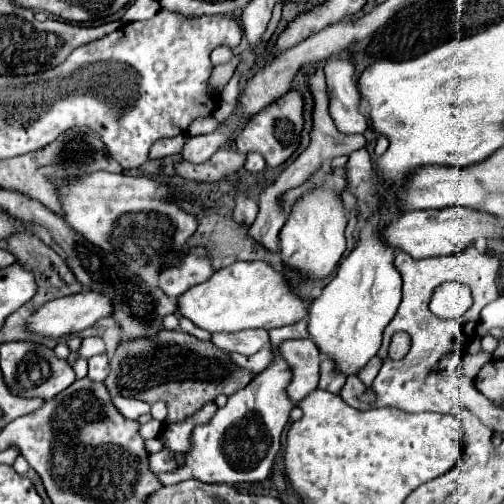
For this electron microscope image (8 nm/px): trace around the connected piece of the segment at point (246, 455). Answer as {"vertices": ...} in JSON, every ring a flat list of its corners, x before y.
{"vertices":[[299,321,287,327,271,329,271,347,273,347,273,365,257,373,249,385,233,393,225,407,217,409,211,421,201,423,191,433,191,451,185,453,185,461,175,471,159,473,161,485,173,485,185,479,199,479,203,483,255,483,271,475,275,455,281,447,281,431,289,421,293,409,287,399,285,387,291,379,291,371,285,359,279,353,281,341,289,339,307,339,307,321]]}

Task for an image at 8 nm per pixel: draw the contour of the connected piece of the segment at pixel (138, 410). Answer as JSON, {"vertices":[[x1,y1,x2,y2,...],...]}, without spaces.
{"vertices":[[113,397,113,405,117,405,117,411,129,419,137,419,139,415,149,411,149,403,139,399,125,399,125,397]]}

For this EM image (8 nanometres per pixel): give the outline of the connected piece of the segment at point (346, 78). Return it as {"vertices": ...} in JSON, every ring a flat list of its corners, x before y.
{"vertices":[[331,57,329,61,325,61,323,65,325,69,325,77,327,77,327,93,329,93,329,115,333,115,333,121,337,125,337,129,345,135,353,135,353,133,363,133,369,123,365,119,365,115,361,113,361,97,357,91,357,85,353,81,355,75,355,65,349,59,341,59,341,57]]}

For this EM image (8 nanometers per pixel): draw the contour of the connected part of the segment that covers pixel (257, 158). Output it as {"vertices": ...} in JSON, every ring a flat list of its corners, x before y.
{"vertices":[[249,153,247,155,247,163,245,163,245,169,249,171,249,173,261,173,261,171,265,171,265,159,259,155,259,153]]}

